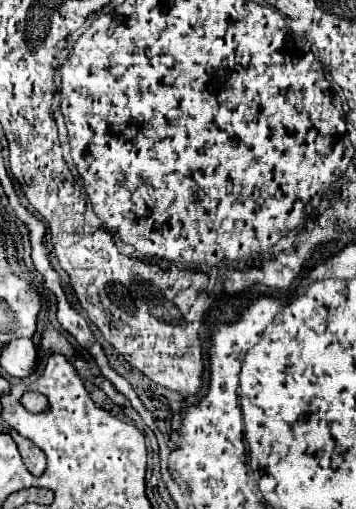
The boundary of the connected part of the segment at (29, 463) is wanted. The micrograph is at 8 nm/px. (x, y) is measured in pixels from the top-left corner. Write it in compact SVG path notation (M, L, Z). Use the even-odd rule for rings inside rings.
M19 436L19 450L21 450L23 462L25 462L25 466L29 468L29 472L31 472L33 476L41 476L43 470L45 470L45 462L47 462L43 450L37 448L31 440L21 438L21 436Z

